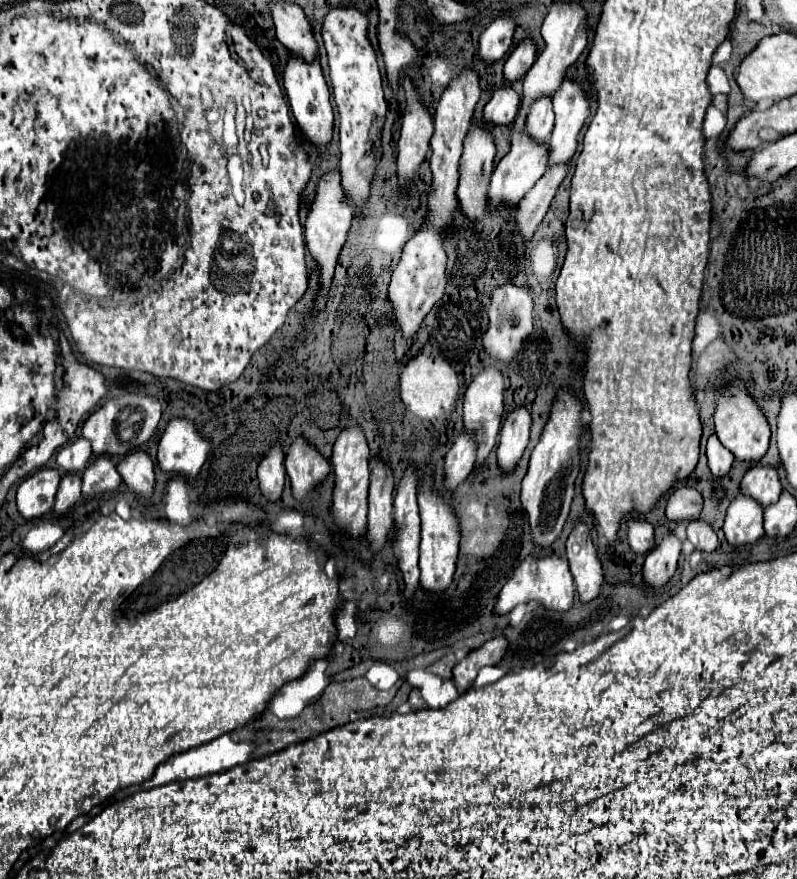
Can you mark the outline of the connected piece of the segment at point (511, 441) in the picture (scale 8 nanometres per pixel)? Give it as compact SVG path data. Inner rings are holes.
M525 406L515 408L503 422L497 448L497 460L501 470L509 472L517 466L525 446L529 444L529 428L531 428L531 414Z

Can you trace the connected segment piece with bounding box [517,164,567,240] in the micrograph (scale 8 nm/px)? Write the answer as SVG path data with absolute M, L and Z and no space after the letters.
M565 164L547 168L547 172L541 176L541 180L519 202L521 206L517 210L517 224L521 226L521 236L525 240L531 240L531 236L535 234L539 222L547 214L547 208L565 176L567 176Z

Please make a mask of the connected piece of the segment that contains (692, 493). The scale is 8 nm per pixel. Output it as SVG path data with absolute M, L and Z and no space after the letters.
M677 484L667 498L667 518L673 522L683 520L683 518L687 520L699 518L701 506L703 506L703 498L695 488Z

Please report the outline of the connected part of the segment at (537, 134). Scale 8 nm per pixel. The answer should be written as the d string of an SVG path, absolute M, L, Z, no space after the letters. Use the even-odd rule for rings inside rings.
M541 96L533 100L529 106L529 114L525 118L525 128L529 130L529 134L533 134L533 138L537 140L545 140L553 130L553 122L555 116L551 96Z

